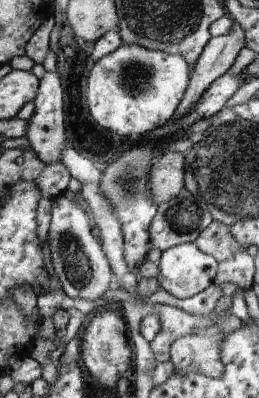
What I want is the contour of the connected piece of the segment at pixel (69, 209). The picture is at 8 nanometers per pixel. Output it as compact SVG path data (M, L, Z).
M68 189L53 197L47 239L50 242L52 267L65 291L64 296L84 300L100 299L112 280L112 272L108 266L110 260L106 260L107 256L102 252L103 246L92 236L88 216L76 202L72 202L72 194Z

